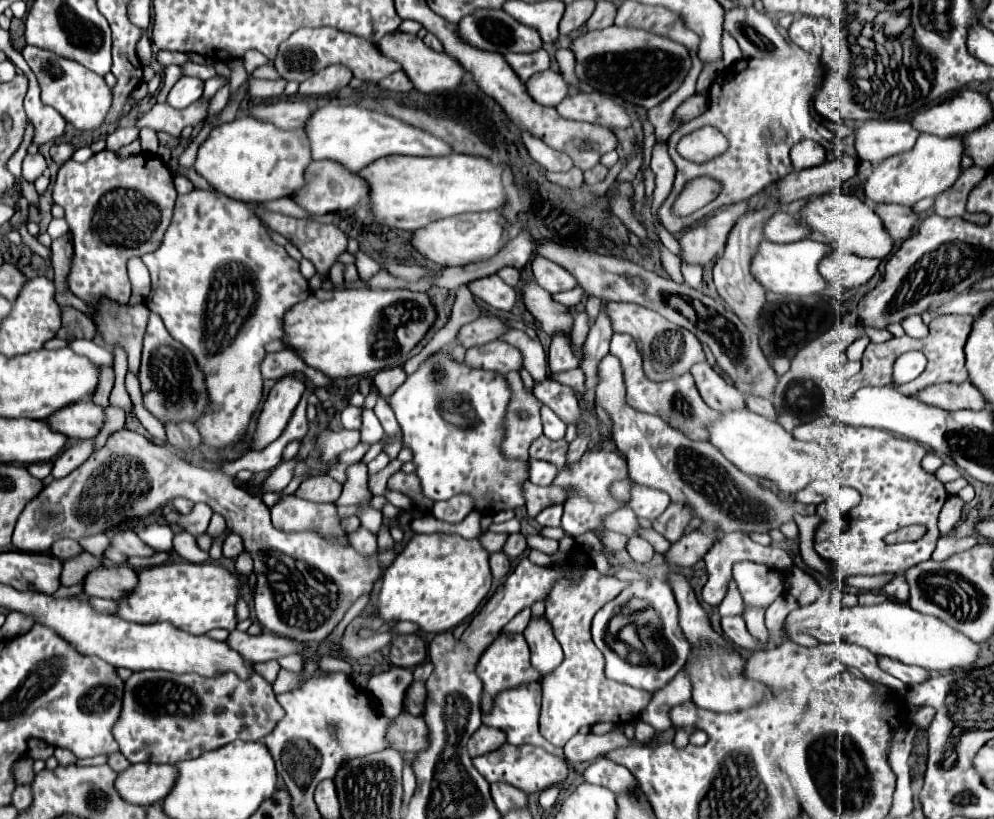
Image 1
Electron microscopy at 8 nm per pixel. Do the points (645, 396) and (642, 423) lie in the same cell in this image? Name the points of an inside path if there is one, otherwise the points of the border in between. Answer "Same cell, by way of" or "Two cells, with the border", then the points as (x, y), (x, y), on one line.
Two cells, with the border (621, 365), (628, 405), (633, 406), (636, 411), (639, 410), (639, 412), (662, 418), (669, 426), (679, 430), (681, 434)

